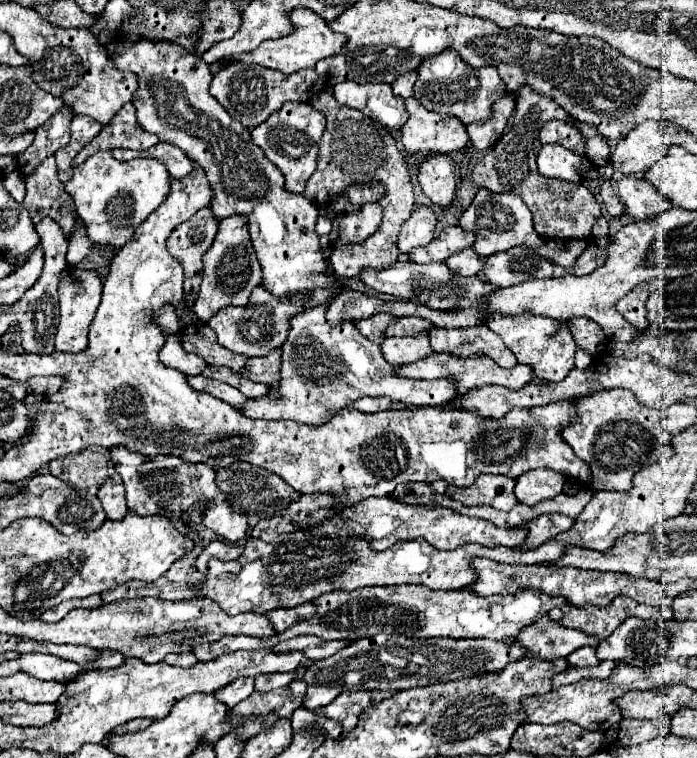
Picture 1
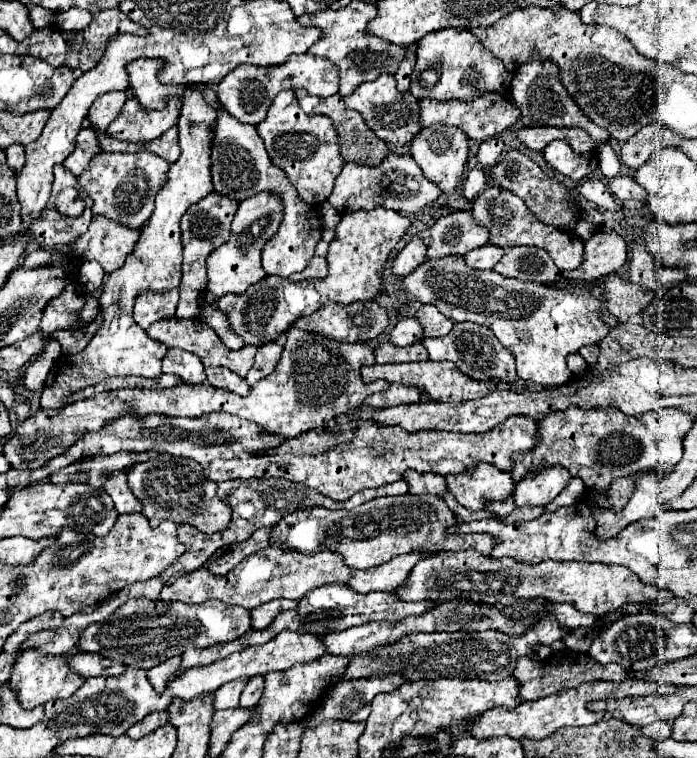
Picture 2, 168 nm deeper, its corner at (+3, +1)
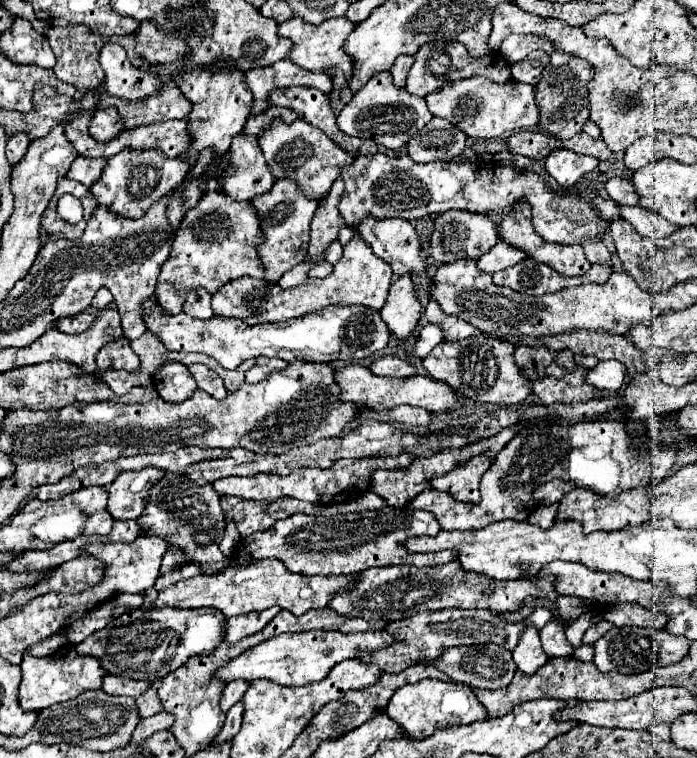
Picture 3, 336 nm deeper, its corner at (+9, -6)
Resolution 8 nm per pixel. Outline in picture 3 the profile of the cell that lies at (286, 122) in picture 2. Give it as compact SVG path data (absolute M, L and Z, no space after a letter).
M296 118L292 124L274 120L268 128L262 130L262 136L258 136L258 142L272 176L276 180L280 178L294 180L300 192L314 200L324 200L330 194L330 188L334 180L340 176L342 168L354 160L346 150L334 144L320 128L308 124L304 118Z

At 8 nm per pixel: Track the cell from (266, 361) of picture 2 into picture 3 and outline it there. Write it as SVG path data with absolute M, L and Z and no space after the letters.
M258 356L258 358L256 358L256 364L246 372L246 382L250 382L250 384L258 384L258 382L260 382L260 380L264 380L270 372L282 370L282 368L286 368L286 366L288 366L288 364L286 364L284 360Z

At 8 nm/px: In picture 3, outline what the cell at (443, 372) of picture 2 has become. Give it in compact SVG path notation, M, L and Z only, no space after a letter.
M350 364L342 370L338 370L336 382L342 388L342 394L340 394L342 402L356 402L356 404L372 408L372 410L388 410L392 406L410 404L410 406L424 408L428 412L448 412L448 410L454 410L454 406L458 402L456 392L452 388L448 388L448 384L442 380L434 380L430 376L380 378L380 376L374 376L368 368L360 366L360 364Z

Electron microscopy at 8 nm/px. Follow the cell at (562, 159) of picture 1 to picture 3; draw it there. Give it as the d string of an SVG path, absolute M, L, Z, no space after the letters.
M554 150L546 158L546 172L562 186L574 186L584 174L592 172L598 166L598 160L594 156L576 154L570 150Z

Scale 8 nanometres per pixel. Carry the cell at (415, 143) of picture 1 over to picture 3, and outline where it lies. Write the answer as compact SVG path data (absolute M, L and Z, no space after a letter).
M470 78L470 80L458 80L456 84L446 84L440 92L434 92L426 96L426 104L430 108L432 116L450 120L456 128L460 128L466 136L470 138L498 138L504 132L514 132L514 130L530 130L538 124L538 108L534 104L534 86L530 84L520 84L510 80L508 84L496 84L486 78Z

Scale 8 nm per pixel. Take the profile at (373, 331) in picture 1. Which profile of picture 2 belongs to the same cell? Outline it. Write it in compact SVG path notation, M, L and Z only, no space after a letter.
M400 319L396 327L392 329L388 341L400 347L410 347L414 343L420 343L424 339L424 327L418 319Z

